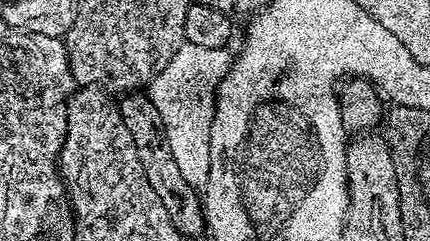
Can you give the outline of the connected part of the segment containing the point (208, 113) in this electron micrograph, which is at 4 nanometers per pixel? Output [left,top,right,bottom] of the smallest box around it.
[149,44,233,191]

